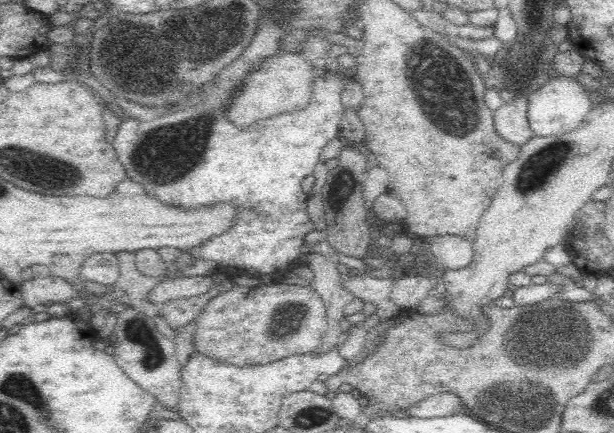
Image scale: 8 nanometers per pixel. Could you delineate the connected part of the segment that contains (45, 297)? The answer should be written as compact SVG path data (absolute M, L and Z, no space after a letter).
M53 275L41 278L35 276L30 280L23 280L21 293L23 306L30 309L40 304L62 303L66 299L79 297L72 284Z

